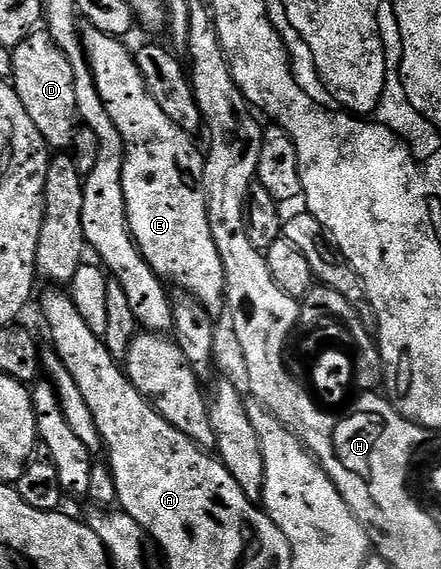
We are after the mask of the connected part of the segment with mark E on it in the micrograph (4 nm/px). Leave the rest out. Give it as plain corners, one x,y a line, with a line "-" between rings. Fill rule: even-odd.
85,25
82,30
84,55
88,57
88,67
92,70
94,84
98,88
98,96
102,96
102,104
106,108
109,120
116,126
119,141
122,143
122,192
126,200
128,226
132,230
132,239
142,252
146,264
154,268
154,272
165,283
177,282
179,289
192,295
212,315
216,316
225,309
226,272
222,268
222,256
218,256
218,248
214,248
214,236
210,236
210,220
208,219
208,201
204,195
204,154
196,151
189,135
154,100
154,96
146,88
146,80
142,80
142,72
138,72
135,53
127,50
119,38
111,38
106,32
98,32
98,28

